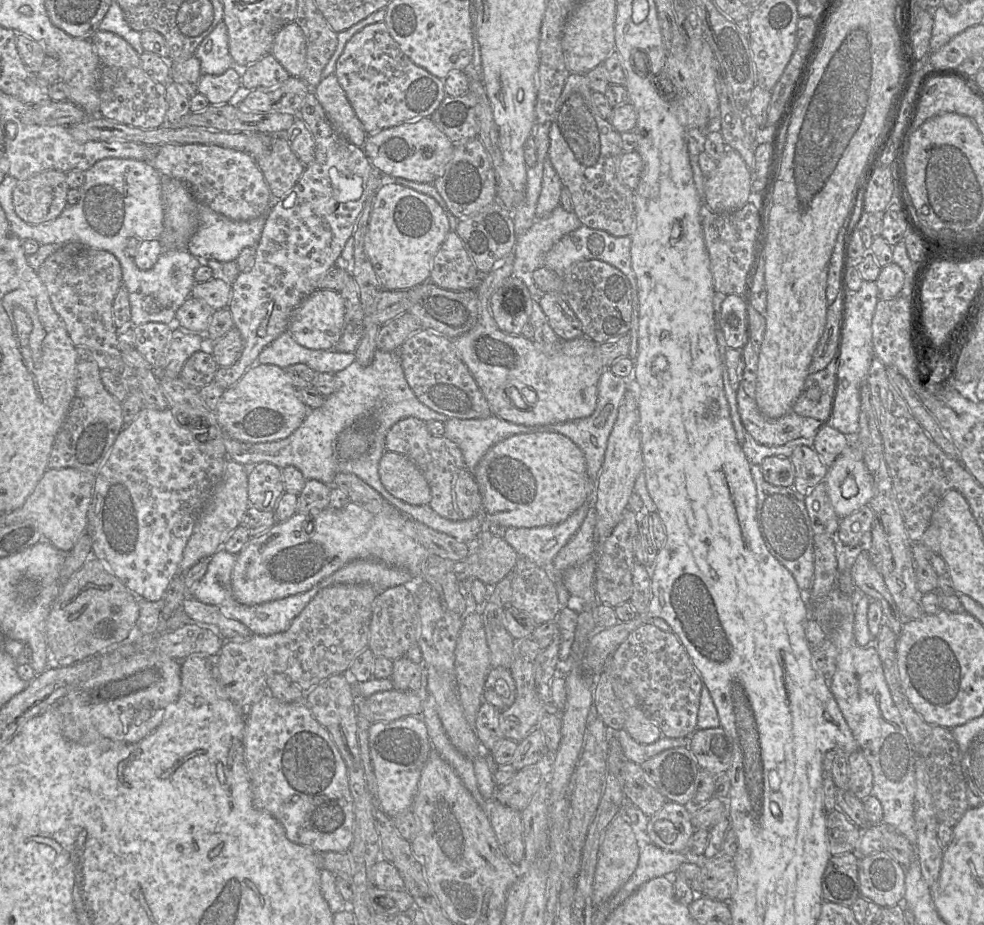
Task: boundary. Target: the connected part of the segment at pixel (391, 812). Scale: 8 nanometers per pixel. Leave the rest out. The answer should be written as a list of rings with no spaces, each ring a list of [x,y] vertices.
[[[407,716],[391,723],[371,724],[369,752],[377,783],[376,799],[381,810],[393,818],[411,809],[422,770],[433,750],[425,722],[419,716]]]

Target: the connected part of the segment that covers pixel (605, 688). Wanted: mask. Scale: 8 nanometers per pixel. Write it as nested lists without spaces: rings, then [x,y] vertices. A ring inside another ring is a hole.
[[[652,623],[632,631],[612,654],[593,686],[593,703],[598,717],[610,729],[624,728],[626,712],[616,696],[613,681],[629,684],[636,694],[645,715],[669,738],[690,737],[697,730],[702,679],[686,649],[672,631],[663,631]]]

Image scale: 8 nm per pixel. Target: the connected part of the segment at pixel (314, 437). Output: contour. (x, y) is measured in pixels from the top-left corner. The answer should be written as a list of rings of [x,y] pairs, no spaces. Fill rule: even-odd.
[[[376,349],[369,366],[363,367],[355,360],[345,369],[335,373],[335,379],[336,390],[326,396],[321,407],[309,409],[299,427],[284,439],[260,443],[242,442],[232,438],[222,429],[227,460],[233,460],[247,468],[261,462],[271,463],[281,470],[286,466],[295,466],[306,480],[318,480],[330,487],[338,472],[350,472],[413,520],[452,536],[460,542],[468,544],[478,542],[480,534],[485,529],[482,514],[467,520],[452,521],[438,515],[429,505],[411,505],[395,498],[380,481],[379,462],[386,451],[385,437],[392,425],[407,417],[418,418],[424,422],[436,420],[442,423],[449,419],[448,416],[435,412],[417,399],[405,379],[399,351],[385,352]],[[351,428],[358,428],[364,433],[367,449],[357,458],[343,460],[336,452],[336,441],[343,431]]]

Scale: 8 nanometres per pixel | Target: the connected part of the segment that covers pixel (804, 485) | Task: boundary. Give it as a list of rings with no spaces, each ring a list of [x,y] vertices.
[[[812,446],[796,447],[790,457],[794,468],[794,489],[806,496],[818,483],[824,481],[829,467]]]

